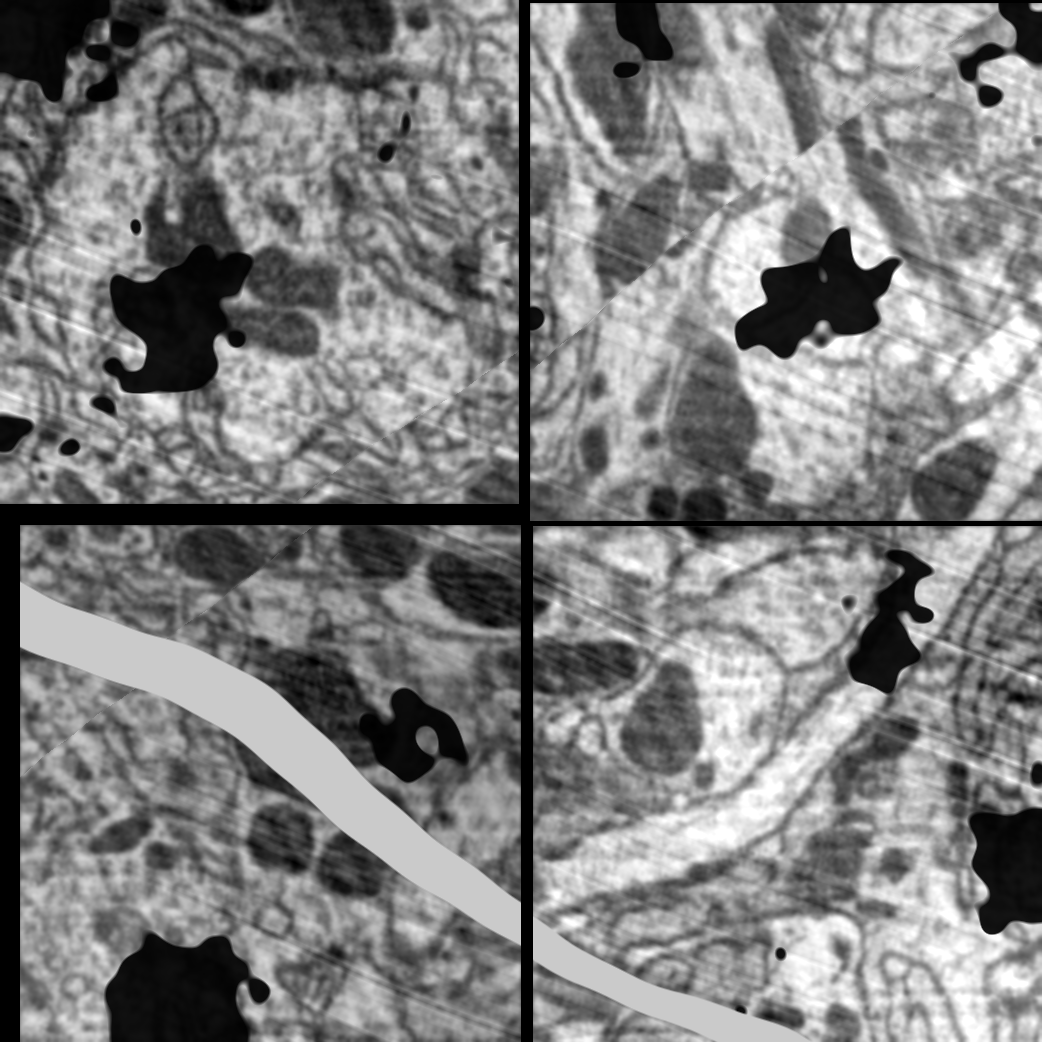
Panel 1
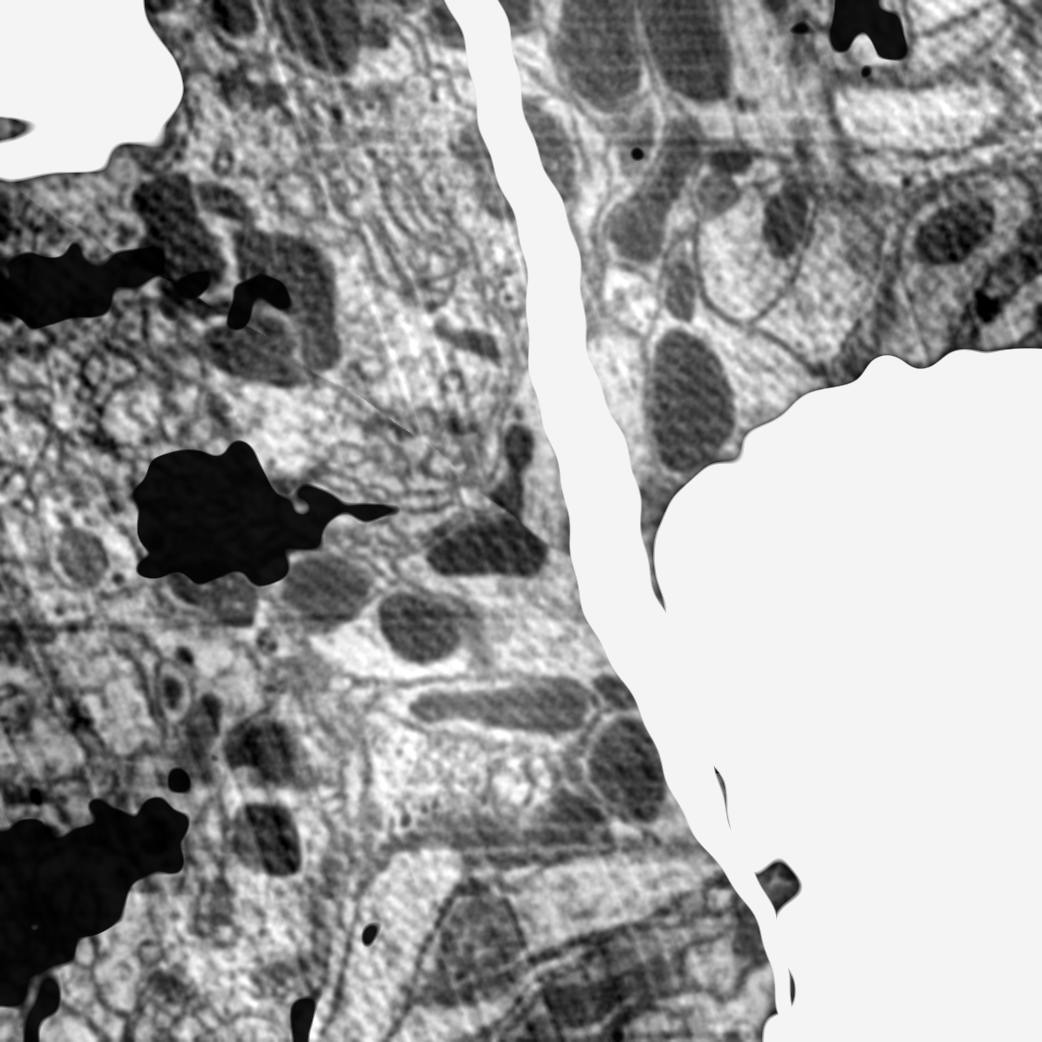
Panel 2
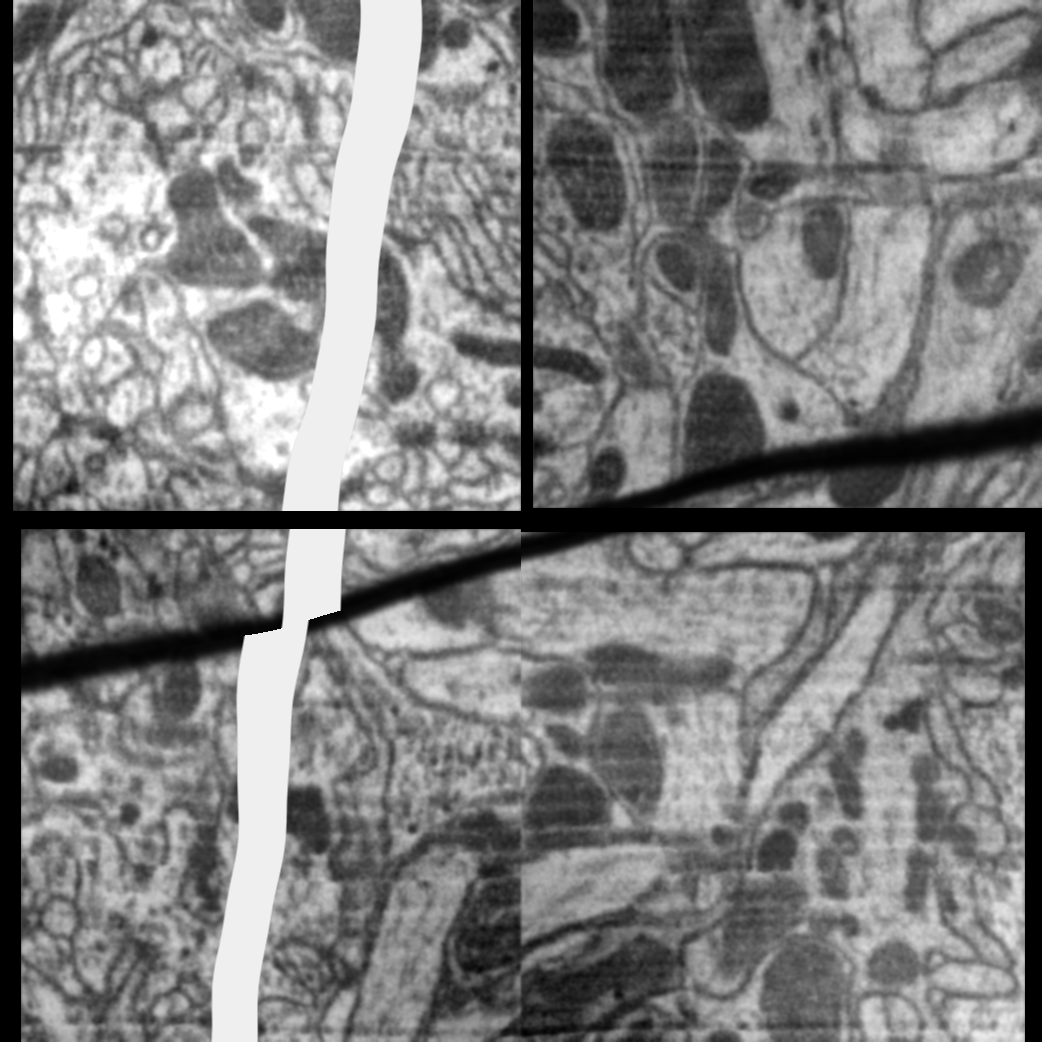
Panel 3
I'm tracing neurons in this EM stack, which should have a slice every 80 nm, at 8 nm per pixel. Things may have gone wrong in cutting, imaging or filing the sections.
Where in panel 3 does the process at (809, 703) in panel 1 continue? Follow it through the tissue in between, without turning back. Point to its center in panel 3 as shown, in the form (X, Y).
(775, 681)

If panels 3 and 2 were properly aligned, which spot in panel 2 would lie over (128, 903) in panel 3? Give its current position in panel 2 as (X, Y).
(149, 930)

